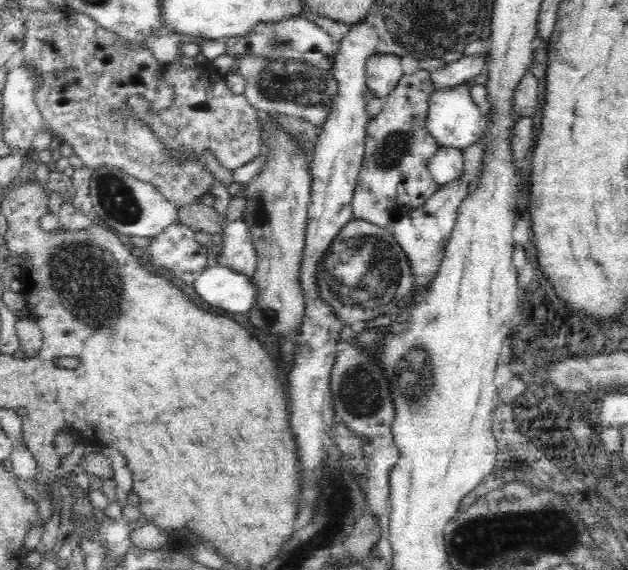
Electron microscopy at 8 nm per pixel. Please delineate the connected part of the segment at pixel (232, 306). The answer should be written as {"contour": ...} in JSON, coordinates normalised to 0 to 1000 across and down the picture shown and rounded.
{"contour":[[[355,461],[331,465],[312,481],[307,504],[328,535],[360,549],[392,549],[404,530],[404,496]]]}

